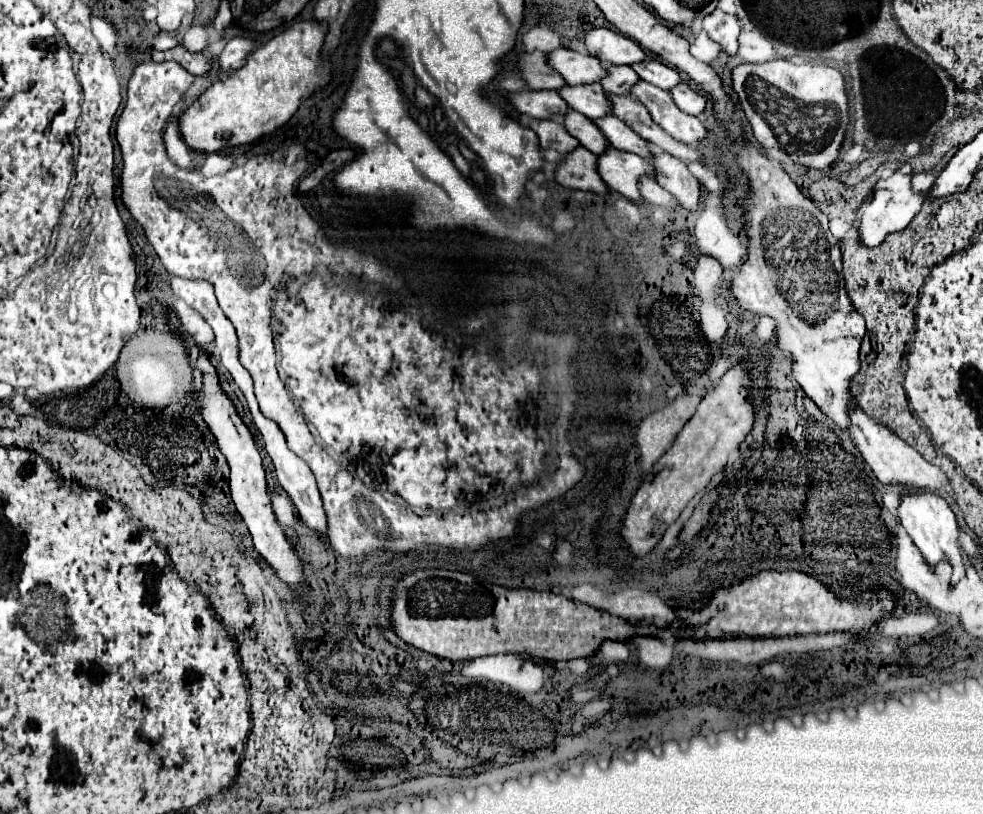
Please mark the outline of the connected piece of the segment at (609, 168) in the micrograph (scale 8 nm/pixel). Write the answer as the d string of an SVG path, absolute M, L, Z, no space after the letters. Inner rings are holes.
M610 147L604 155L598 157L598 173L608 183L608 187L630 201L642 201L638 183L642 177L652 177L652 163L626 151Z

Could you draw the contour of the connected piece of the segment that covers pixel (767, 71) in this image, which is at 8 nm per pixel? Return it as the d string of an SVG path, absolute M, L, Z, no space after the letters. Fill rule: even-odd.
M790 61L742 63L732 71L732 81L760 145L780 149L794 163L810 169L826 169L834 163L848 125L848 97L838 69Z

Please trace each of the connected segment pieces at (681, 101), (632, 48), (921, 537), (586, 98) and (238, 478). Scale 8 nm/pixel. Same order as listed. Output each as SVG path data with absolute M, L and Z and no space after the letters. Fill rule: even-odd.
M688 83L676 85L672 89L672 97L674 97L676 105L688 115L700 115L708 105L708 99L704 95L700 95L698 91L694 91Z
M594 29L586 35L584 43L594 57L608 65L634 65L650 59L638 43L612 29Z
M924 491L924 493L904 493L900 497L900 523L906 529L906 533L910 535L912 543L918 547L918 551L922 553L922 557L926 559L928 565L938 565L940 561L948 561L952 565L952 579L950 585L956 585L964 575L966 575L966 567L964 567L964 551L960 545L960 527L956 523L956 517L952 513L952 509L948 507L946 499Z
M600 83L584 85L584 87L564 87L560 89L560 95L572 109L578 113L590 117L590 119L600 119L612 113L612 105L608 103L608 97L604 95L604 89Z
M198 347L198 355L194 359L194 369L200 373L202 377L202 387L198 393L198 411L202 415L202 419L208 423L216 445L220 447L222 455L226 457L228 465L230 465L230 491L232 491L232 501L238 509L238 513L242 515L252 539L254 539L254 549L268 561L268 565L276 571L276 575L292 589L300 589L304 583L302 577L302 563L300 559L294 555L294 549L290 547L284 531L280 529L272 505L270 505L270 497L268 497L268 489L266 489L266 479L264 479L264 469L262 469L262 459L260 453L254 445L254 437L248 431L248 427L242 423L242 419L236 413L234 403L230 401L230 397L222 391L220 379L218 379L218 371L210 361L210 355Z

